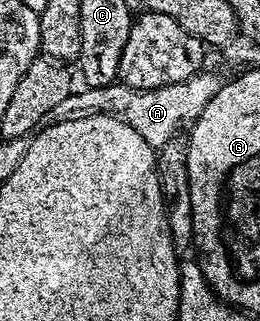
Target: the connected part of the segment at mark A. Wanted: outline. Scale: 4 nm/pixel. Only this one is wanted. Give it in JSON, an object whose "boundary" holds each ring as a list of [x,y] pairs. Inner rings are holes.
{"boundary":[[[202,70],[183,82],[175,82],[171,86],[159,86],[155,90],[142,92],[138,88],[132,88],[120,82],[114,82],[102,88],[82,87],[67,98],[63,98],[63,102],[59,102],[59,106],[55,106],[55,110],[49,112],[48,119],[53,122],[74,120],[80,116],[93,116],[97,112],[104,112],[106,116],[117,116],[123,122],[127,122],[127,126],[139,130],[143,139],[152,148],[159,150],[164,144],[171,142],[171,138],[182,135],[183,130],[188,129],[194,122],[200,121],[207,102],[215,98],[222,83],[222,77],[219,78],[208,70]]]}

